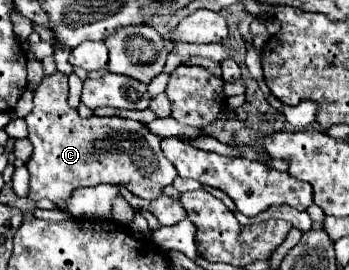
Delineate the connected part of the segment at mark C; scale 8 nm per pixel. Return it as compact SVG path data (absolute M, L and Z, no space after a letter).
M62 73L44 77L40 87L34 91L34 109L26 117L26 123L30 131L28 139L34 145L34 155L26 165L30 171L28 199L32 201L50 199L56 203L56 199L68 199L68 195L72 195L72 191L78 187L100 185L100 183L122 185L132 195L146 199L146 201L154 201L162 195L164 187L172 185L174 177L178 175L176 167L168 159L164 159L160 151L162 139L152 135L144 123L122 119L122 117L96 117L96 115L92 115L90 119L82 119L78 111L68 105L68 77Z

